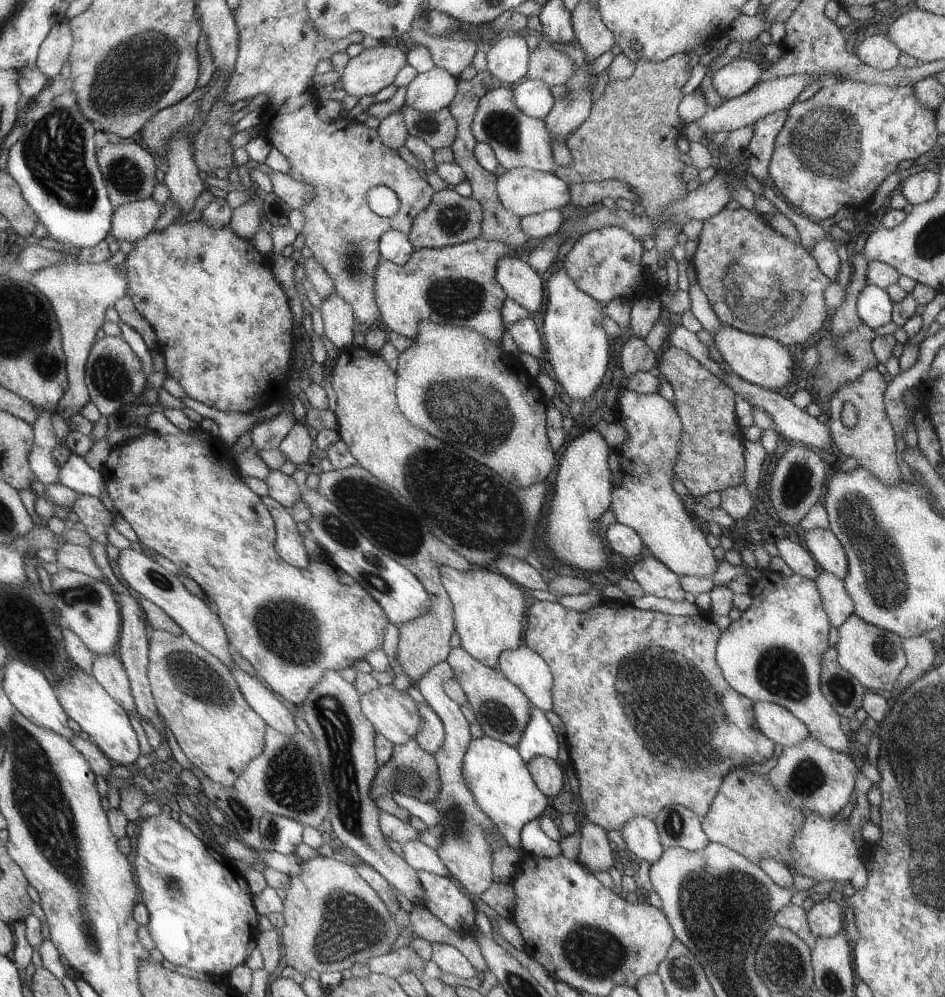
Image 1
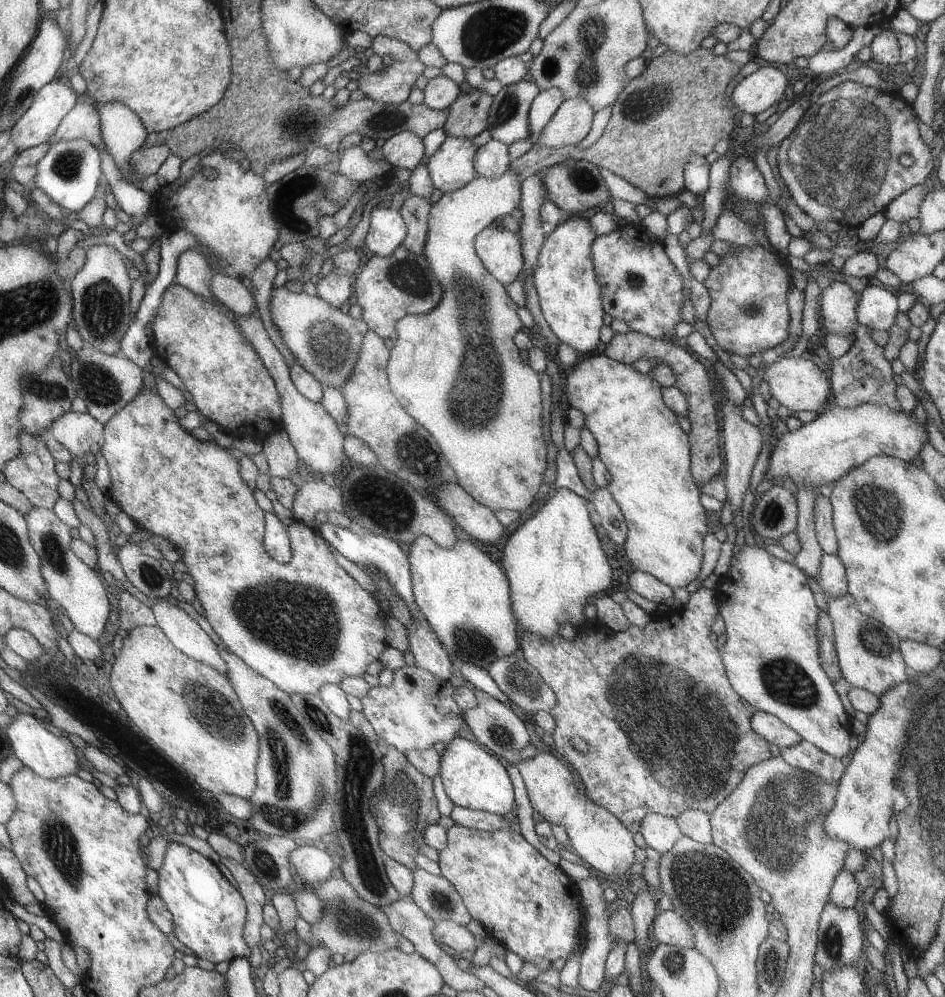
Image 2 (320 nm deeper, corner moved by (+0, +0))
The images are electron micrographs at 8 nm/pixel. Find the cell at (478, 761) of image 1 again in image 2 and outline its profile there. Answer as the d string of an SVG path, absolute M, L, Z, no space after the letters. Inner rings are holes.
M459 736L453 737L441 752L438 775L447 798L455 807L484 810L500 817L513 815L515 802L509 776L499 759L481 746Z

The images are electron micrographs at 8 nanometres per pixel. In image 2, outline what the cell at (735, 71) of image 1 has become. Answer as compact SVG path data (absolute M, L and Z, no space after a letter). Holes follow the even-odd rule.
M759 67L736 84L729 99L741 113L755 115L779 102L785 88L787 78L777 68Z

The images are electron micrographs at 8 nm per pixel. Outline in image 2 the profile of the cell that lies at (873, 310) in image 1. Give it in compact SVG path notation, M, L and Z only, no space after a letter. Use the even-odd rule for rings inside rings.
M883 286L865 287L856 306L856 319L859 325L870 329L887 330L894 323L897 310L896 292L885 290Z

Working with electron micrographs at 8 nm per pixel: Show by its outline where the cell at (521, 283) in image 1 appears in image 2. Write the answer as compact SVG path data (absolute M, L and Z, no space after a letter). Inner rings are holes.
M497 223L476 235L474 250L485 270L502 285L512 283L523 270L524 257L518 236Z

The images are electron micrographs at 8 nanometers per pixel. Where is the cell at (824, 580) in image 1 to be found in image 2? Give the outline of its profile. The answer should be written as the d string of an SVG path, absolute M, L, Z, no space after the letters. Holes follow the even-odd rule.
M836 554L821 555L815 579L827 597L840 597L848 592L847 573L840 557Z

